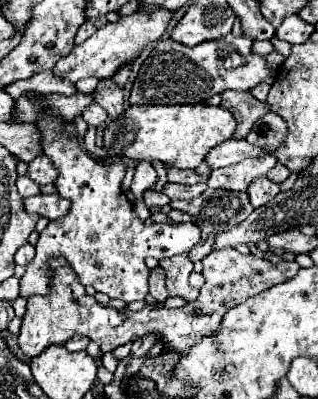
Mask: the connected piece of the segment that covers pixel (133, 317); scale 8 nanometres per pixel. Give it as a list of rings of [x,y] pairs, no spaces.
[[[232,247],[212,251],[210,255],[202,259],[202,263],[204,263],[202,275],[206,283],[202,285],[196,301],[180,309],[146,305],[140,311],[128,311],[128,309],[116,311],[112,307],[102,307],[100,303],[94,301],[94,297],[86,295],[84,285],[78,281],[78,275],[74,273],[74,269],[70,269],[70,265],[62,261],[62,257],[54,257],[54,261],[50,261],[48,265],[48,269],[52,271],[50,293],[34,295],[28,299],[26,315],[22,317],[22,327],[18,335],[18,345],[28,357],[36,357],[46,347],[64,345],[74,333],[80,333],[80,335],[90,337],[94,343],[98,343],[102,353],[108,353],[144,335],[158,335],[160,341],[164,343],[164,349],[184,355],[202,337],[210,337],[218,331],[222,317],[228,309],[232,309],[234,305],[240,305],[242,301],[246,301],[252,295],[258,295],[264,289],[270,289],[272,285],[292,279],[300,269],[296,261],[272,263],[264,257],[256,257],[250,253],[242,255]]]

